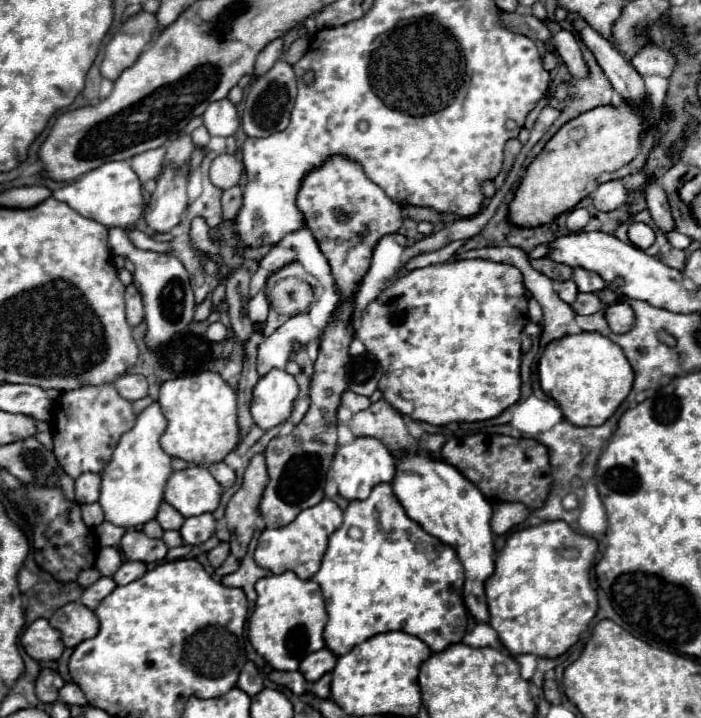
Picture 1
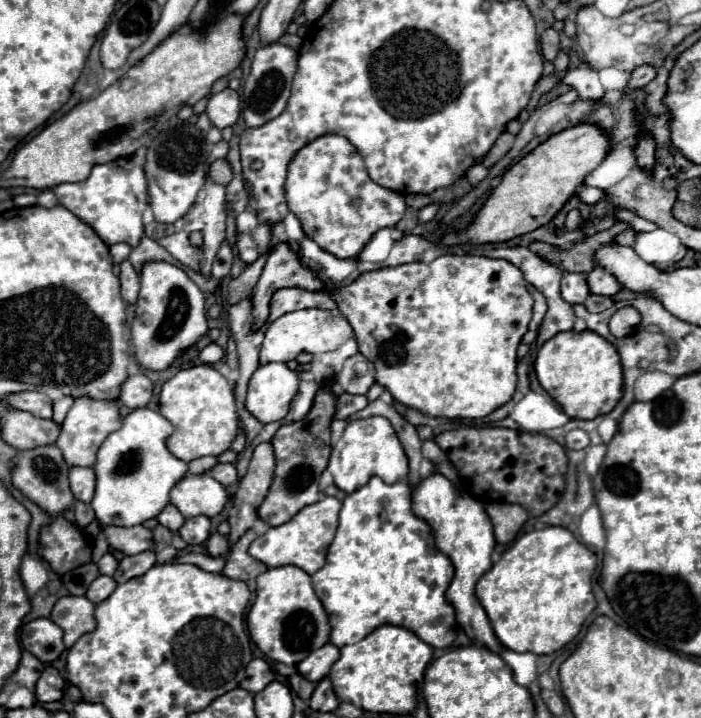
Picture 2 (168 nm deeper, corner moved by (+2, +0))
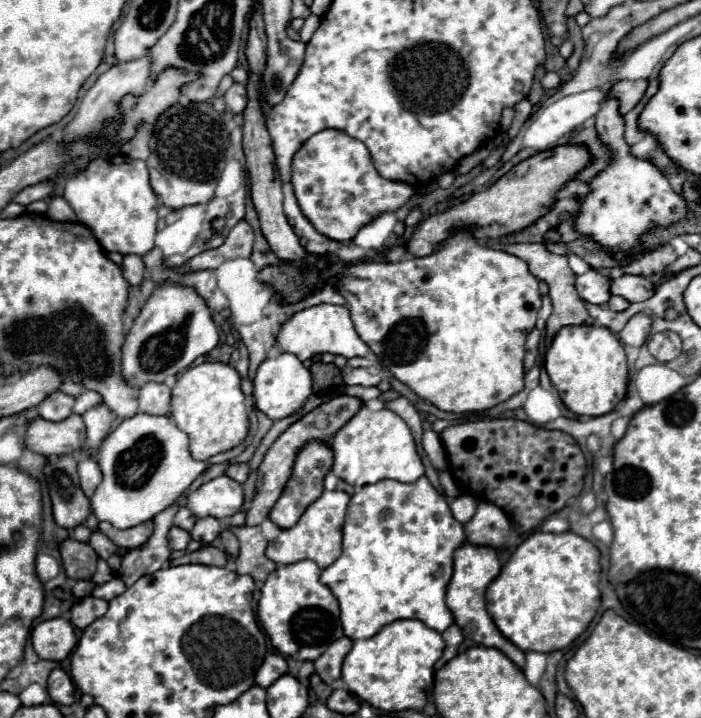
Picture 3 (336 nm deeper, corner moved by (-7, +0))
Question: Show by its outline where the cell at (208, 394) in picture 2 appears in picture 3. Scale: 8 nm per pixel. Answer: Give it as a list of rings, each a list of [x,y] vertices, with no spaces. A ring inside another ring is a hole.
[[[202,362],[190,366],[178,376],[172,388],[172,418],[190,438],[190,454],[196,460],[208,460],[220,452],[232,450],[248,436],[248,408],[242,394],[242,378],[222,362]]]

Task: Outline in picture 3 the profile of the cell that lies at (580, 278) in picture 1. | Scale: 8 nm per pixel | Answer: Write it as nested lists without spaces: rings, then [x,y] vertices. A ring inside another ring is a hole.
[[[620,276],[612,280],[612,294],[626,298],[628,302],[644,302],[654,296],[654,282],[646,276]]]

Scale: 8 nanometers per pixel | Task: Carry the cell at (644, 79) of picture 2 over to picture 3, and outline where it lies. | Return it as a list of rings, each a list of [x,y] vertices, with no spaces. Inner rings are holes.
[[[622,80],[622,82],[616,82],[610,88],[608,96],[616,98],[618,104],[620,104],[620,114],[626,114],[626,112],[630,112],[640,102],[640,98],[646,92],[646,86],[648,86],[646,80],[634,80],[634,82]]]

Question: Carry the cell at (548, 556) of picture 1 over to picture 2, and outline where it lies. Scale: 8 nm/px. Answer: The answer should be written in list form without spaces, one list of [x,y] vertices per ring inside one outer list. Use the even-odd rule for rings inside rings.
[[[545,526],[543,530],[521,534],[501,554],[501,560],[477,582],[477,598],[481,600],[489,616],[497,640],[509,650],[533,654],[553,654],[567,642],[571,642],[579,634],[587,616],[597,606],[591,592],[591,576],[595,572],[595,566],[597,566],[595,552],[581,544],[563,526]]]

